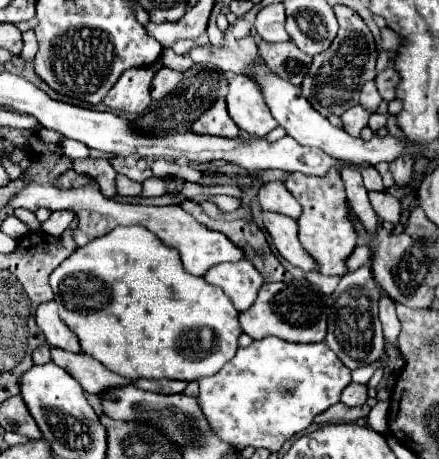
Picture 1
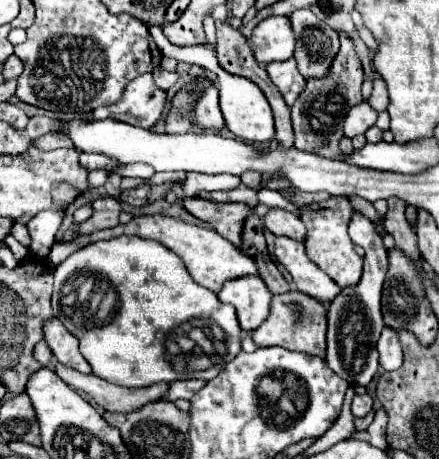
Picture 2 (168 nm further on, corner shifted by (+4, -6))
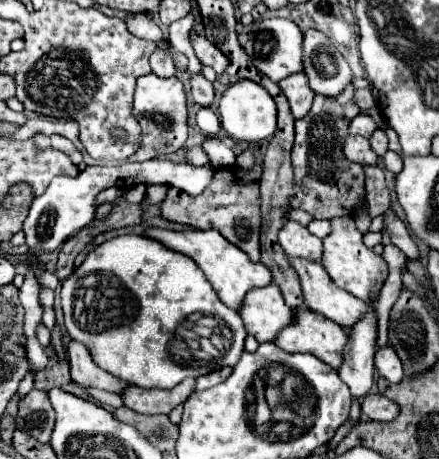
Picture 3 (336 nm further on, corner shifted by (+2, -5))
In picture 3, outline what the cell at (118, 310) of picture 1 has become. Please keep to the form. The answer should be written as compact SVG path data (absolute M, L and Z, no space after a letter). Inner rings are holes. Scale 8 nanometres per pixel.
M118 235L110 241L104 241L96 245L80 267L74 267L72 273L62 281L62 311L64 311L64 323L72 339L86 345L96 365L100 365L104 371L112 373L114 377L120 377L122 381L130 385L138 385L144 389L170 389L178 385L186 377L198 377L204 373L214 371L216 367L232 367L238 363L242 351L244 351L244 339L246 329L242 325L242 319L238 311L226 307L218 295L214 293L212 285L206 281L204 273L182 253L174 253L166 249L162 243L142 237L142 235ZM192 313L212 315L220 317L234 333L232 347L222 355L218 365L180 365L178 355L168 347L170 339L174 337L174 331L182 319L186 319Z

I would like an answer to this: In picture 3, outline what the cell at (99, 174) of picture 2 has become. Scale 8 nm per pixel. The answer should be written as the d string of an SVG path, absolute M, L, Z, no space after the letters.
M144 161L144 163L124 163L124 165L96 165L96 167L86 167L78 177L54 177L52 183L48 185L46 193L42 197L36 197L30 205L28 217L24 221L24 233L26 233L26 243L30 245L32 253L40 251L54 251L60 247L68 237L78 233L82 227L86 227L92 217L94 217L94 197L108 187L120 187L128 189L136 183L168 183L170 187L182 189L184 193L190 195L200 195L216 175L216 167L212 165L202 165L194 167L190 163L174 163L174 161Z

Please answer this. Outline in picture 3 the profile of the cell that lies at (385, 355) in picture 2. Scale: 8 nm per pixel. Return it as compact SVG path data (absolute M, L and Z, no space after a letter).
M392 345L380 347L376 353L376 369L382 377L386 377L390 383L398 383L404 377L404 369L402 369L402 361L398 359L398 355L394 353Z

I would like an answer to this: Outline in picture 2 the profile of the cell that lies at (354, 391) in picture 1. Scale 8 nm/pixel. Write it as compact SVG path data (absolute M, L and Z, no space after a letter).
M360 394L360 396L354 396L354 402L352 402L352 414L356 418L362 418L366 416L368 412L374 410L374 400L370 394Z

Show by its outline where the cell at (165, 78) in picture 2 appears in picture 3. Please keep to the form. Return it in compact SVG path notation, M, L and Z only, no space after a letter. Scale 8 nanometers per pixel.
M156 49L150 57L150 65L152 65L152 73L158 77L174 77L176 75L176 67L174 67L170 51Z

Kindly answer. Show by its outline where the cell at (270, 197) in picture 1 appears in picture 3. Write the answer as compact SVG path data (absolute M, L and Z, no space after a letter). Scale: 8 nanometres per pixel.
M286 221L278 233L278 241L288 257L304 257L310 261L320 261L322 257L322 239L298 221Z

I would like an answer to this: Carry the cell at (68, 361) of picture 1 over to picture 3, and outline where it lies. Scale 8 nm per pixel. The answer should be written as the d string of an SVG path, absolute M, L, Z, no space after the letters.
M186 379L178 383L172 389L142 389L128 385L120 397L124 401L124 407L136 411L136 413L170 413L178 403L184 403L194 391L194 379Z

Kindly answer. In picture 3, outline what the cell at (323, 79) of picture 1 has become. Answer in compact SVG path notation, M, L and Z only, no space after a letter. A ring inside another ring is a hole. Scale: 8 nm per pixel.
M348 83L338 97L316 93L310 113L302 119L296 119L296 143L292 149L296 195L290 199L290 205L308 211L314 219L352 215L356 201L366 193L362 165L348 161L344 155L348 123L360 113L360 107L354 101L354 93L354 83ZM302 185L308 189L308 193L302 191Z

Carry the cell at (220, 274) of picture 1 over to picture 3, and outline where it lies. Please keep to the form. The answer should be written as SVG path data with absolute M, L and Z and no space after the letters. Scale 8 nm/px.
M276 283L250 289L238 313L244 321L246 331L254 335L258 343L272 341L278 329L288 325L294 315L294 311L284 303Z

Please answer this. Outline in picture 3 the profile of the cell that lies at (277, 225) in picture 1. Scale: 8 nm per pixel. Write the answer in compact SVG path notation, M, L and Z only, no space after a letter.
M294 257L292 267L300 277L304 305L308 309L322 313L324 317L330 317L334 323L344 327L354 325L354 321L358 321L362 313L366 313L366 303L350 295L348 291L336 287L320 263Z

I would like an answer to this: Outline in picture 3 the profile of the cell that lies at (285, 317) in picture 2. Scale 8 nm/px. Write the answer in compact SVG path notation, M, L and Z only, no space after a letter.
M306 307L294 309L294 321L278 331L274 343L288 353L312 353L330 367L338 369L342 361L342 349L346 343L346 331Z

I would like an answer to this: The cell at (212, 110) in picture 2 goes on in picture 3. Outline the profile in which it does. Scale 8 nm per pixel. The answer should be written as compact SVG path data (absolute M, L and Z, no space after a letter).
M204 75L192 77L192 97L200 107L210 107L214 103L214 85Z

